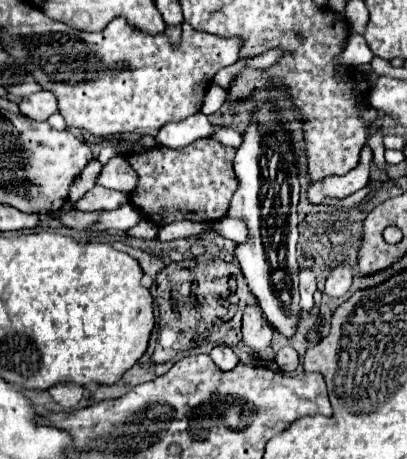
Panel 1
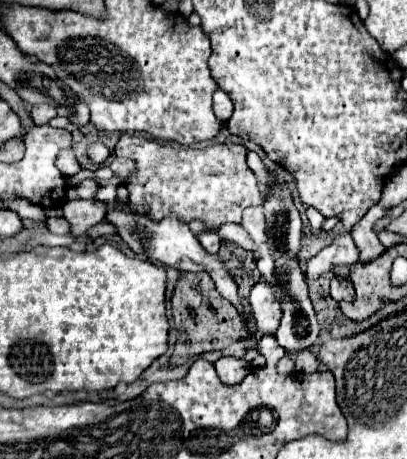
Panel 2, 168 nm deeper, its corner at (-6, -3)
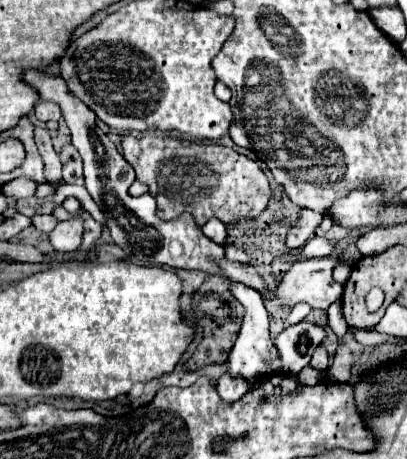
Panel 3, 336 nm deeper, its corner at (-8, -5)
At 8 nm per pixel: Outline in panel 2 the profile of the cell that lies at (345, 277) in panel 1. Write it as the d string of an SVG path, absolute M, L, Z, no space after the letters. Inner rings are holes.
M374 205L374 207L364 215L364 219L352 229L352 239L354 239L356 247L358 247L358 251L360 251L360 257L358 257L356 263L346 265L348 271L352 271L354 265L364 265L364 263L370 263L370 261L378 259L378 257L386 251L386 247L378 241L376 233L372 231L374 221L380 219L380 217L384 217L384 215L386 215L386 209L380 207L380 205Z

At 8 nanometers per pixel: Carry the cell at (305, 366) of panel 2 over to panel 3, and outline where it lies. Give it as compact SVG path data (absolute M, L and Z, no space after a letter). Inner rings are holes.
M322 345L314 351L310 365L312 365L314 369L318 369L318 371L326 371L326 369L328 369L328 353L326 353L326 349L324 349Z

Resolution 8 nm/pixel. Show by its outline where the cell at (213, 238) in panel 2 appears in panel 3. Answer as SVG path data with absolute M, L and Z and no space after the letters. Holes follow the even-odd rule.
M210 219L210 221L202 227L202 233L204 233L208 239L216 241L218 245L224 245L224 243L226 243L226 225L224 225L222 221L218 221L218 219Z

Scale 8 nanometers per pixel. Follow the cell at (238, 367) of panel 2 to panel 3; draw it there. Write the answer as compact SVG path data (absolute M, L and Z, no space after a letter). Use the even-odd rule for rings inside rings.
M224 373L216 385L216 391L224 403L232 403L232 401L240 399L248 389L250 389L250 383L246 379L230 377L228 373Z

